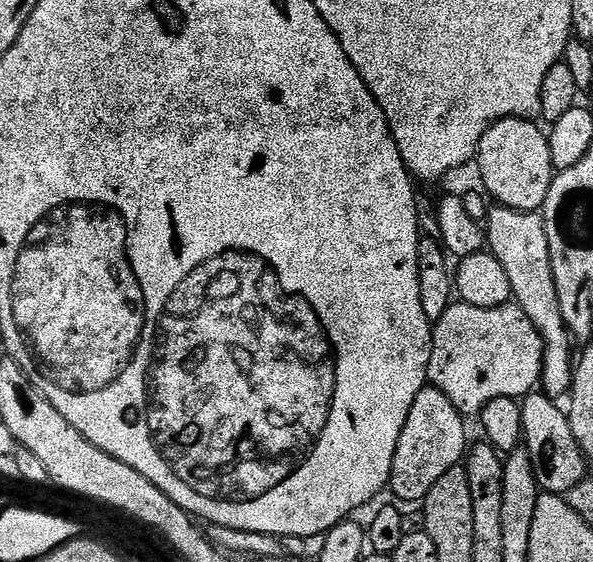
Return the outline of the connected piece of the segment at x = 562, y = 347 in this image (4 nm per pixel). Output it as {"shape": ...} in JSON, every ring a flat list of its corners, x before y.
{"shape":[[494,207,484,222,484,228,489,252,493,253,496,259,500,259,500,267,504,267,508,283,512,283,513,304,521,307,524,315,528,315,542,340,544,359,541,388,547,397,565,398,574,378,576,353,575,350,570,350,572,338,564,323,564,315,560,315,560,298,556,296,556,279,552,275,546,223,542,220,541,212,525,213]]}

